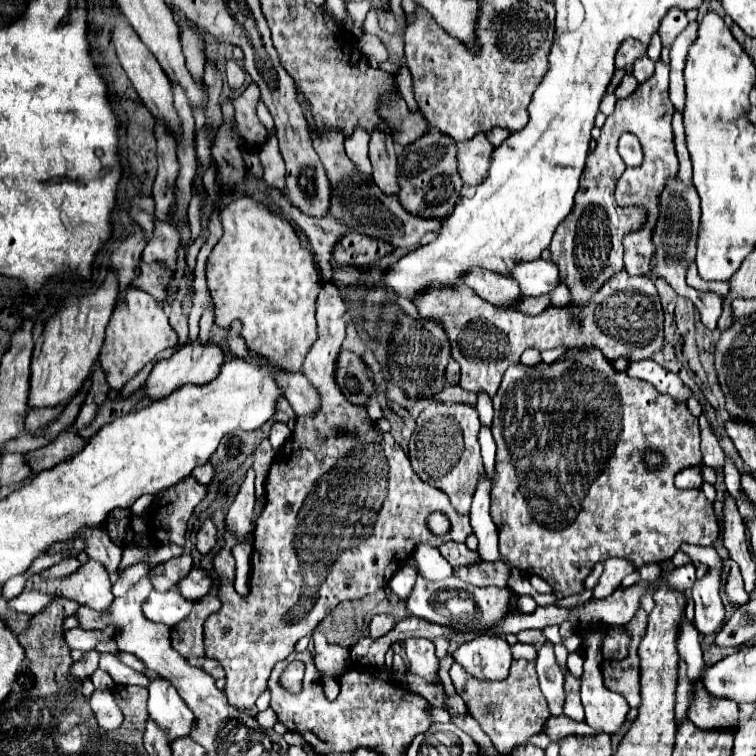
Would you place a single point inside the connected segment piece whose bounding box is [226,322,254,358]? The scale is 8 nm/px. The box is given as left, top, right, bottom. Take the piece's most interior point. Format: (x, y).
(235, 344)

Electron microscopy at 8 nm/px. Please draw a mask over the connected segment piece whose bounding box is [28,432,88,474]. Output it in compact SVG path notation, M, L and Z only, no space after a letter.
M60 434L56 440L52 440L46 448L38 448L34 452L28 452L28 462L32 462L32 470L38 474L44 468L52 470L56 464L70 460L74 454L82 452L88 440L76 436L76 434Z

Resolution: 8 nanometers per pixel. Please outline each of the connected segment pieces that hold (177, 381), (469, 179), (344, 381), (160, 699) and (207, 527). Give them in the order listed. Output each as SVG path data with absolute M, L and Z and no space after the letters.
M194 340L190 342L188 346L184 346L180 352L176 352L172 358L168 360L162 360L154 366L152 374L148 376L148 382L146 382L146 392L148 392L148 398L150 400L158 400L162 396L168 396L172 394L172 390L178 390L180 386L186 386L186 384L206 384L206 382L212 382L218 374L220 374L220 368L224 364L224 350L214 344L214 342L200 342L200 340Z
M476 134L476 138L468 142L458 142L460 150L460 174L466 186L478 186L488 176L490 158L494 146L486 138L486 134Z
M340 352L338 368L336 368L336 380L342 390L342 394L354 404L354 406L366 406L368 398L376 394L374 382L366 374L366 364L360 356L354 352Z
M152 680L148 686L148 716L166 732L168 744L176 738L190 736L194 714L184 700L176 694L176 688L168 680Z
M206 520L204 526L198 532L198 544L196 544L196 548L198 548L200 554L208 554L208 552L212 552L212 548L216 546L216 542L218 542L216 526L212 524L212 520Z

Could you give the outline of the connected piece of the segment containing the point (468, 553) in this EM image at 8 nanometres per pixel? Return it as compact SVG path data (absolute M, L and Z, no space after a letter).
M446 542L446 544L440 546L440 552L450 562L452 568L472 564L472 562L474 564L482 562L482 556L478 552L472 552L466 544L460 544L460 542Z

